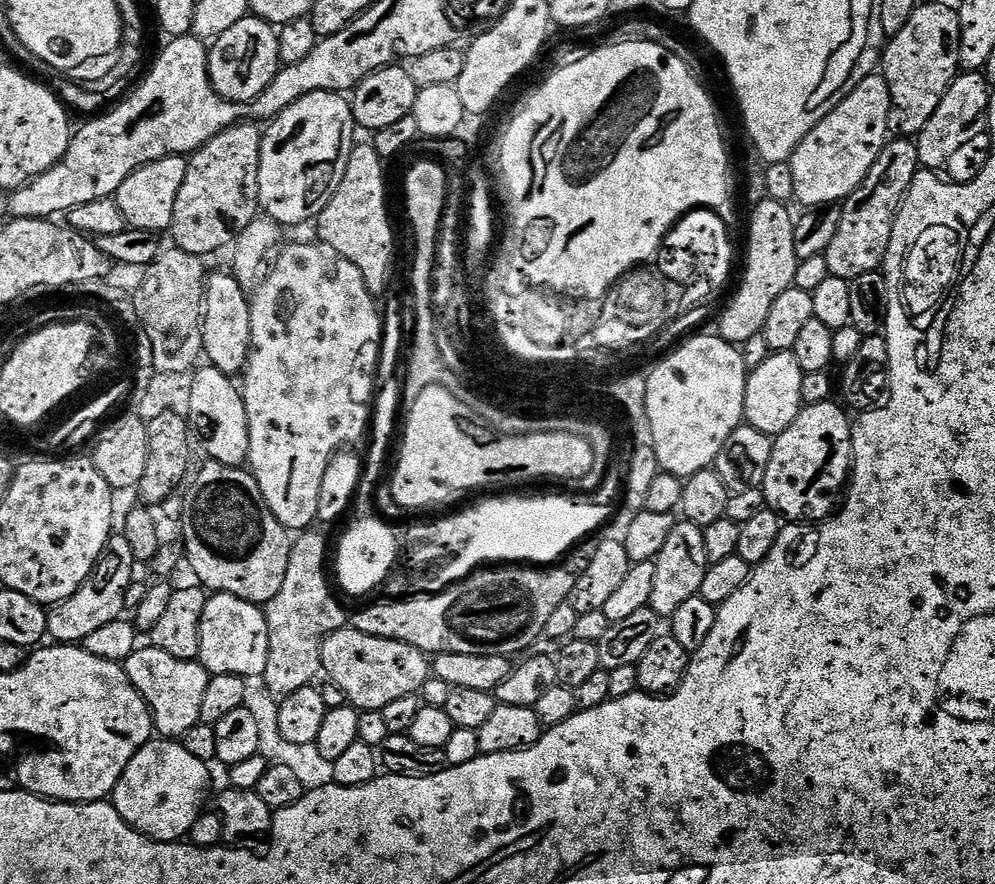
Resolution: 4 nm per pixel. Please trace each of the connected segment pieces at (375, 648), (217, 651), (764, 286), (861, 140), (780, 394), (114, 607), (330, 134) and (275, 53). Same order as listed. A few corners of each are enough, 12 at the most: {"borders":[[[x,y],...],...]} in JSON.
{"borders":[[[351,626],[324,640],[331,683],[384,712],[430,679],[425,652]],[[209,595],[200,658],[212,676],[263,677],[268,617]],[[761,199],[718,334],[745,346],[802,265],[789,205]],[[867,76],[792,153],[795,199],[854,195],[893,120]],[[795,351],[751,369],[744,418],[777,437],[806,407]],[[113,535],[84,585],[48,614],[53,641],[79,645],[119,621],[138,561]],[[306,94],[260,145],[260,203],[315,221],[346,178],[358,125]],[[248,14],[211,41],[224,100],[257,100],[279,74],[277,29]]]}

